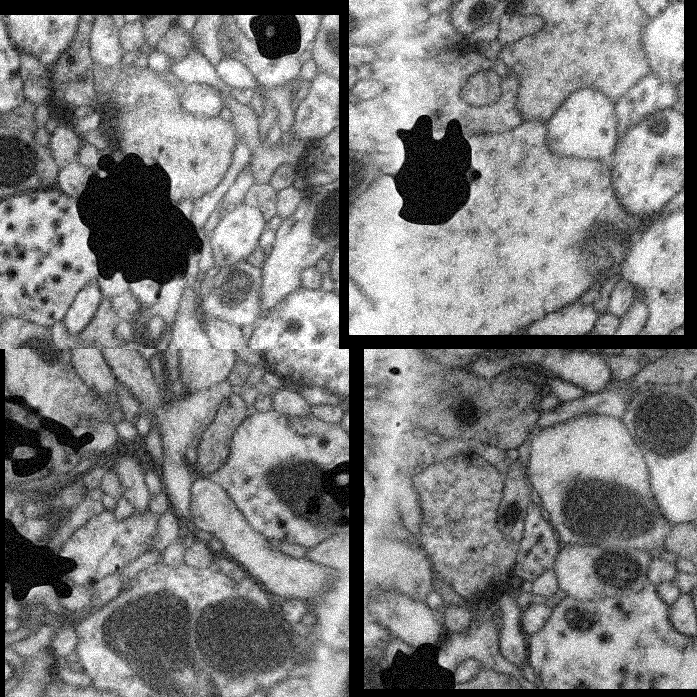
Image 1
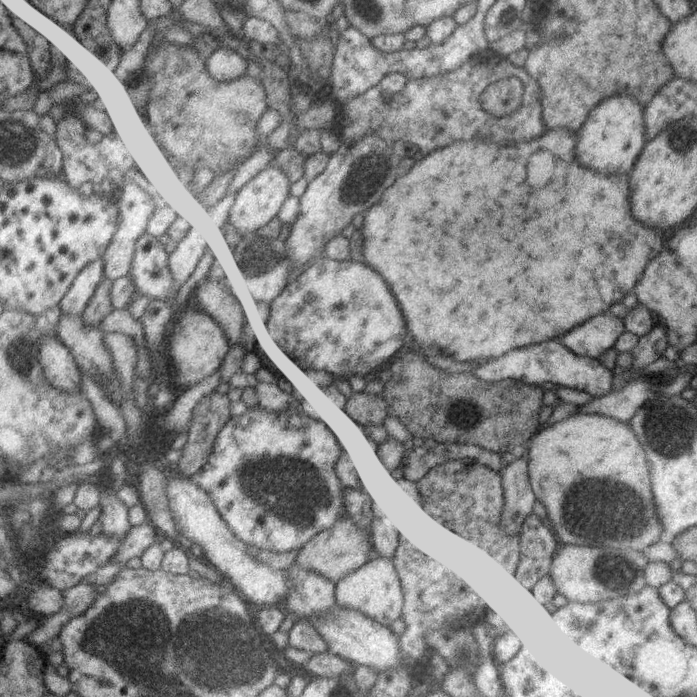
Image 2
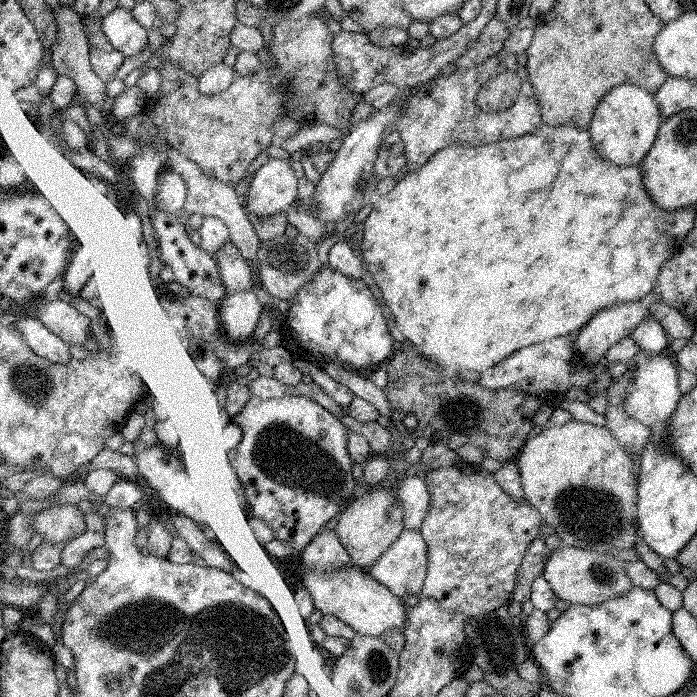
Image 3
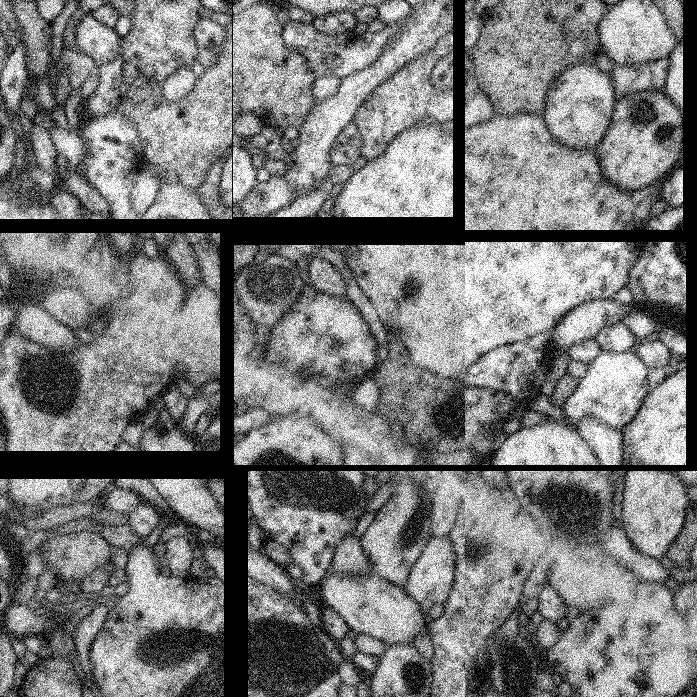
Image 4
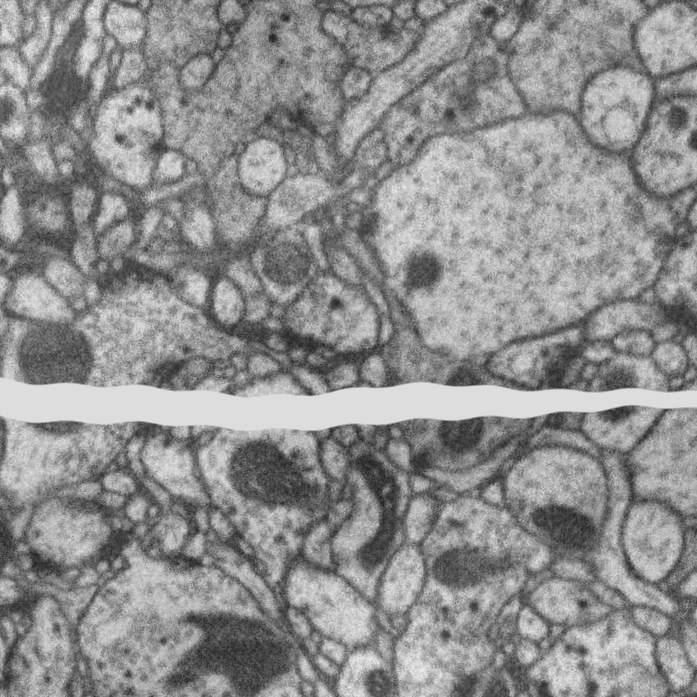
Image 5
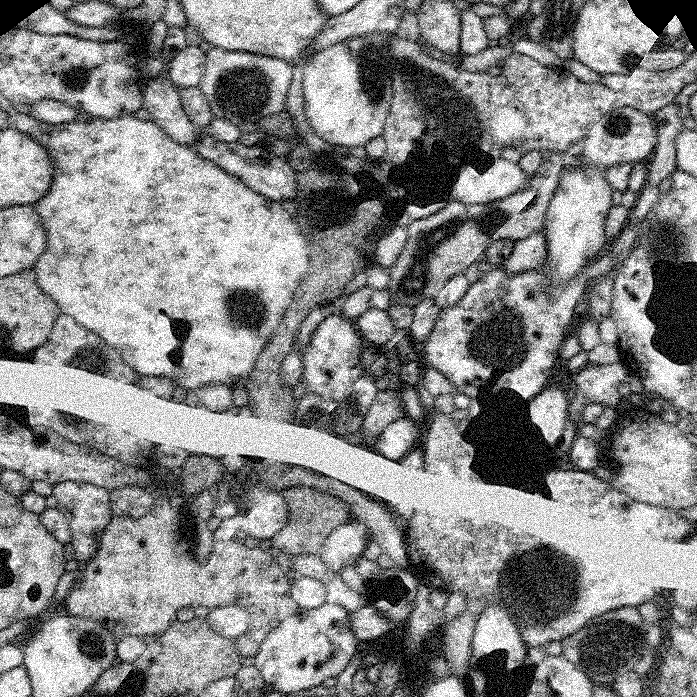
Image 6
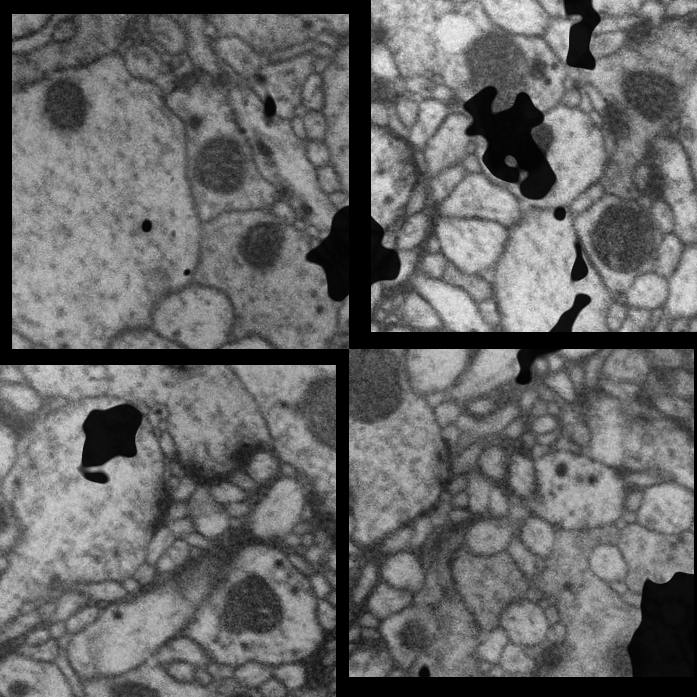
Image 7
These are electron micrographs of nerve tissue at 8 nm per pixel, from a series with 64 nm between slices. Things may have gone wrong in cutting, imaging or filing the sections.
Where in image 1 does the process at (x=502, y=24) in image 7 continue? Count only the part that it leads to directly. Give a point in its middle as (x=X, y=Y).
(x=400, y=565)

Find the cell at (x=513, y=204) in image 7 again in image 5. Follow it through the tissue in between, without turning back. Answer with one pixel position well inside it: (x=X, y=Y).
(x=611, y=564)

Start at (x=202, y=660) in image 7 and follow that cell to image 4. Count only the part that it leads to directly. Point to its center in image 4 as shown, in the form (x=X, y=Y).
(x=350, y=558)

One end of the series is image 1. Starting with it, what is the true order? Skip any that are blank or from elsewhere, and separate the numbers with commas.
1, 2, 3, 4, 5, 6, 7

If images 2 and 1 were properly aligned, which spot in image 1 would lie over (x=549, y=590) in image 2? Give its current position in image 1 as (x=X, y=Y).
(x=550, y=586)

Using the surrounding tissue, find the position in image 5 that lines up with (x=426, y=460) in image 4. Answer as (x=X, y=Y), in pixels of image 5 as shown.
(x=427, y=473)

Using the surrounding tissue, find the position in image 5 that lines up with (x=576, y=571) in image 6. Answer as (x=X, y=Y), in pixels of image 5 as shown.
(x=48, y=442)

